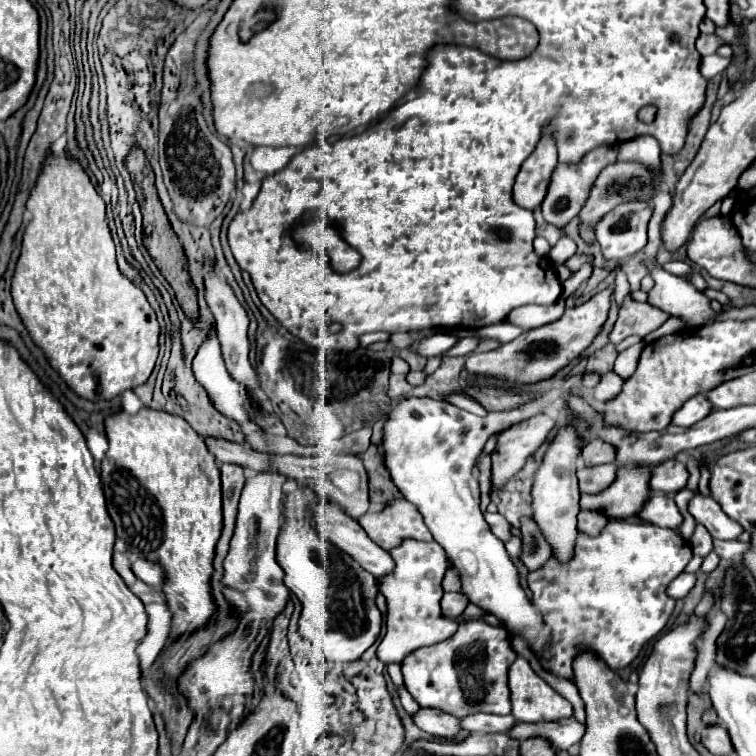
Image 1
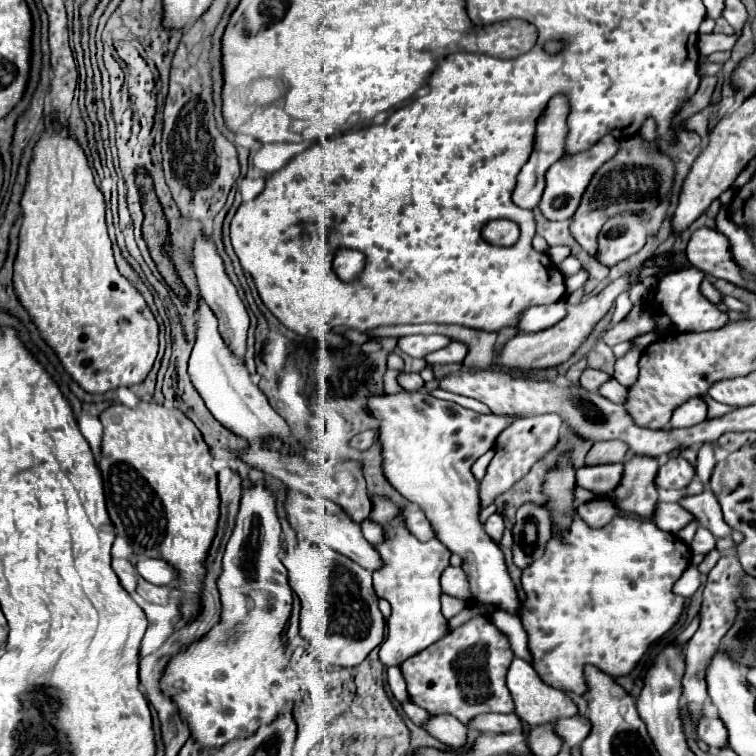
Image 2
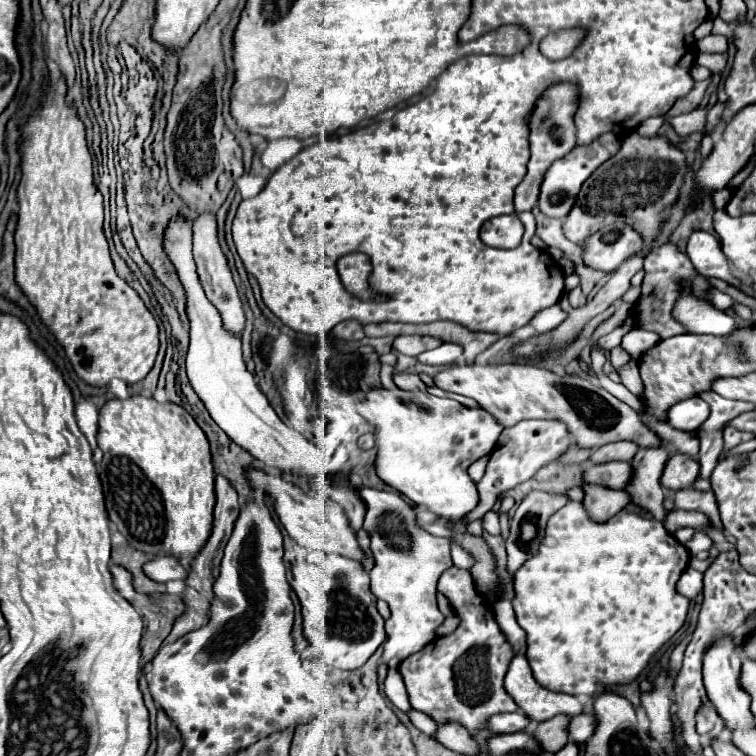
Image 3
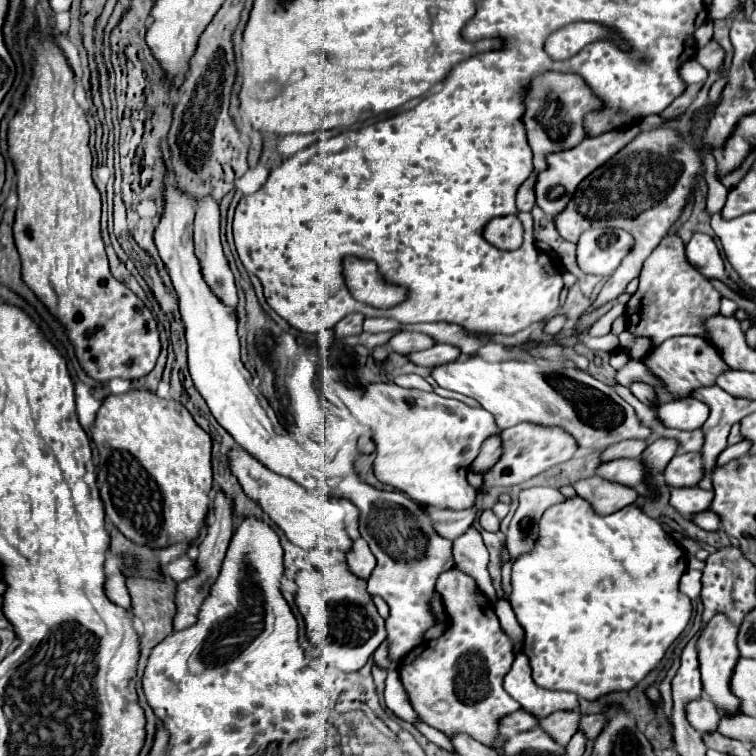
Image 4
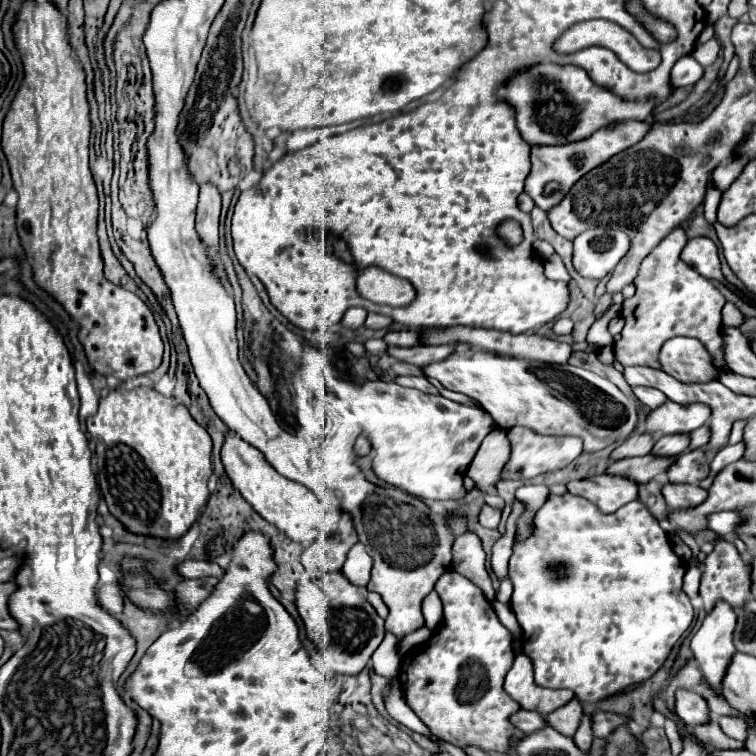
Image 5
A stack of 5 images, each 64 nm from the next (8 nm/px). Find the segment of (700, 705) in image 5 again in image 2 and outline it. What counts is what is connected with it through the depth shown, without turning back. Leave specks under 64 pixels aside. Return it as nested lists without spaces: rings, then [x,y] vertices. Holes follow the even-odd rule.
[[[700,716],[698,720],[698,738],[706,742],[710,748],[722,748],[726,744],[726,728],[720,718],[708,718]]]

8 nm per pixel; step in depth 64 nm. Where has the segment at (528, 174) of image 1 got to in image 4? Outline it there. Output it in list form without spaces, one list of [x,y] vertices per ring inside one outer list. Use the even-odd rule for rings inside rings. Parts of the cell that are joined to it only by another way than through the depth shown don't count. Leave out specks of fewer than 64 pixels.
[[[540,72],[538,76],[534,76],[524,92],[524,114],[522,114],[522,122],[526,126],[526,138],[528,144],[534,152],[534,170],[544,170],[546,168],[546,160],[544,156],[548,152],[560,152],[564,148],[572,148],[576,144],[580,144],[580,140],[586,138],[586,130],[584,130],[584,116],[588,112],[596,112],[604,108],[604,102],[588,88],[588,84],[584,82],[582,76],[578,74],[564,74],[564,72]],[[530,176],[518,190],[518,196],[516,196],[516,206],[520,208],[520,212],[530,212],[534,208],[534,192],[532,192],[532,184],[534,184],[534,176]]]

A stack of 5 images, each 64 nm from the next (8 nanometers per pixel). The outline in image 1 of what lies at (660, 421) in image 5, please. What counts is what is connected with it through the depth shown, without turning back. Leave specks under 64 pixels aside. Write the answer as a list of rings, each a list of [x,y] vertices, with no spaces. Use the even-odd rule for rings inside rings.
[[[696,394],[688,402],[684,402],[684,406],[674,414],[672,424],[676,424],[676,426],[692,426],[692,424],[700,422],[704,416],[708,416],[710,410],[712,410],[712,406],[710,406],[708,398],[702,396],[702,394]]]

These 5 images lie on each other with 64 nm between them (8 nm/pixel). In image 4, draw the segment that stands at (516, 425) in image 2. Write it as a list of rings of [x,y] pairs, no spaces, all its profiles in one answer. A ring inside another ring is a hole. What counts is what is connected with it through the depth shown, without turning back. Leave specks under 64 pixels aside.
[[[526,422],[502,430],[502,440],[504,440],[504,454],[500,462],[486,474],[486,486],[512,486],[526,482],[556,464],[568,462],[570,458],[574,458],[578,450],[578,442],[562,428],[544,428]],[[428,508],[434,524],[436,524],[436,530],[448,538],[448,540],[454,540],[458,536],[462,536],[470,524],[474,522],[476,518],[476,508],[468,508],[468,510],[436,510],[436,508]]]

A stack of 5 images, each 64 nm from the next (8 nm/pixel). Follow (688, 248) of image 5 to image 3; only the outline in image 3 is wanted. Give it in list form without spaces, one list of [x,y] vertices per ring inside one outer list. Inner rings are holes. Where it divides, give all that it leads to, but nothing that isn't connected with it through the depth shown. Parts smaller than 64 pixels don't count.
[[[692,232],[690,240],[688,240],[688,248],[686,248],[688,258],[692,260],[694,268],[706,276],[706,278],[720,278],[736,288],[742,288],[742,282],[738,278],[734,278],[732,274],[728,274],[728,260],[722,254],[722,248],[716,240],[716,236],[708,234],[708,232]]]

